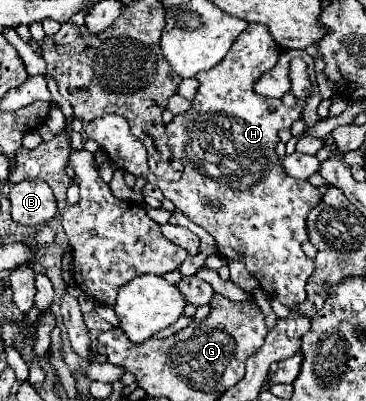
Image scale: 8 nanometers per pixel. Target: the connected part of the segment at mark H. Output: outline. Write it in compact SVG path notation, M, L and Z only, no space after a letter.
M247 25L247 29L237 37L225 59L209 71L197 73L199 89L191 101L191 107L175 115L171 123L167 123L169 149L173 157L183 161L183 177L177 183L167 183L157 179L148 171L148 156L144 145L129 131L127 119L121 115L105 115L87 123L85 133L89 139L97 141L103 151L107 151L109 159L123 171L131 171L136 177L143 177L149 183L155 183L163 195L175 203L179 211L183 211L193 223L201 225L215 241L217 251L227 261L241 261L247 271L261 283L261 287L273 297L279 299L285 307L301 305L305 301L305 281L315 269L313 259L309 259L301 245L307 241L305 221L309 211L321 201L319 189L309 185L309 181L297 181L285 175L281 161L275 153L275 145L279 143L277 133L281 129L291 127L295 119L301 117L299 109L287 109L281 99L269 99L257 95L253 91L255 81L261 79L263 73L277 65L277 43L269 35L269 29L263 25Z

